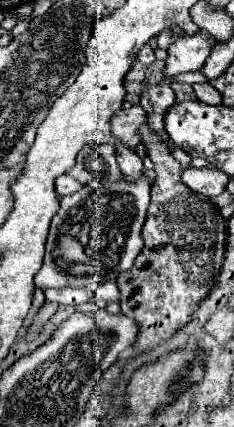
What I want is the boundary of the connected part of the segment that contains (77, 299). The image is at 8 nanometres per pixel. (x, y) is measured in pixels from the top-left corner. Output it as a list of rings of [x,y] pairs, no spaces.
[[[52,288],[46,290],[46,300],[50,302],[58,302],[58,304],[70,304],[70,306],[78,306],[82,302],[88,302],[92,298],[92,290],[90,288]]]

